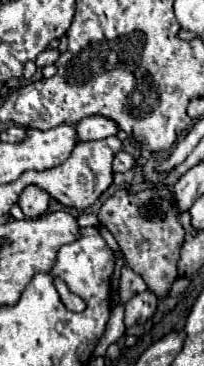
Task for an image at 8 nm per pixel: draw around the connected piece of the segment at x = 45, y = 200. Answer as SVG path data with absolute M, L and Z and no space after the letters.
M31 184L29 188L25 188L25 192L21 192L19 206L27 218L39 218L49 208L49 194L43 188Z

